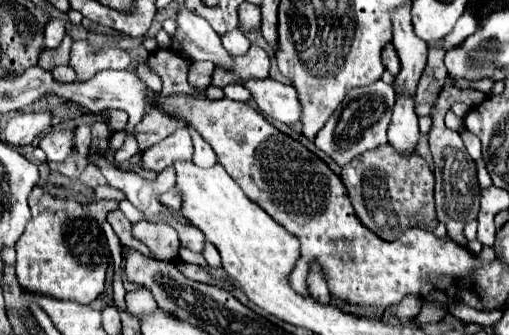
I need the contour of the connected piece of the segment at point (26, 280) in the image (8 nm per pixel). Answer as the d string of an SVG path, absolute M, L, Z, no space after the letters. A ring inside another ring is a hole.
M36 186L30 194L30 210L32 218L26 224L24 234L16 242L16 278L20 286L34 294L44 294L58 300L74 300L78 304L94 302L104 290L104 276L110 260L106 236L100 228L106 218L106 212L110 210L110 206L106 206L106 200L82 206L72 200L54 198L44 188Z

